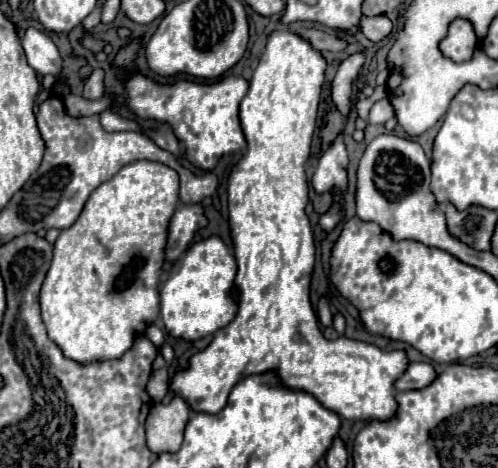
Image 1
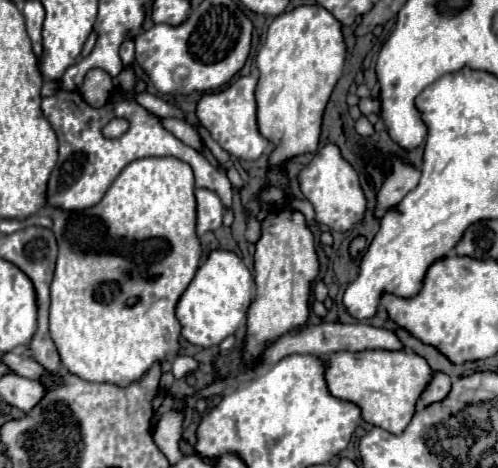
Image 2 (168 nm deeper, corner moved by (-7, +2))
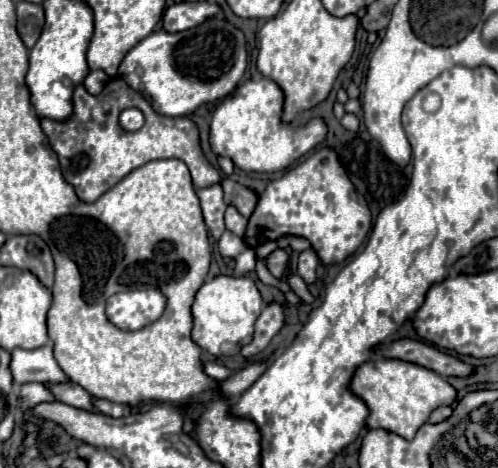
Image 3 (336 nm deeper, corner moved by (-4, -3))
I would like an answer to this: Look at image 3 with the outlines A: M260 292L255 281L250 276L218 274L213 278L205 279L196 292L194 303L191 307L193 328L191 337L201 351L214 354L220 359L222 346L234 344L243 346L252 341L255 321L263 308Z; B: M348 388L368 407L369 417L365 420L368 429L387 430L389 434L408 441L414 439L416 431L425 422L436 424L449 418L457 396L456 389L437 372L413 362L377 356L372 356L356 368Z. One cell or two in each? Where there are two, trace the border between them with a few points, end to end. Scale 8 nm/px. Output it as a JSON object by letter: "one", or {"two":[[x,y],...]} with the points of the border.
{"A":"one","B":{"two":[[452,406],[450,404],[442,404],[436,407],[429,414],[429,420]]}}

